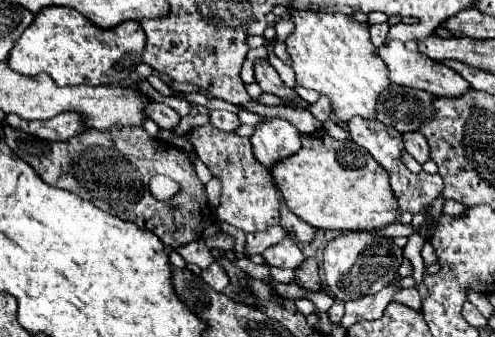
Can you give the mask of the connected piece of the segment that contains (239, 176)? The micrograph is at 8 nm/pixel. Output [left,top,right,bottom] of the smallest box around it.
[189,125,281,233]

